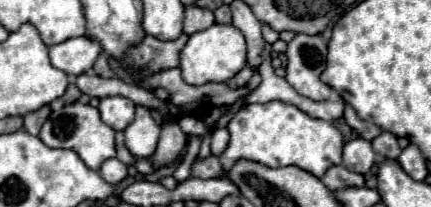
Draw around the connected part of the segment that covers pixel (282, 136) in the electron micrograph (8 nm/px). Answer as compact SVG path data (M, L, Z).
M270 101L264 105L244 105L230 119L226 129L230 133L230 141L218 157L224 171L228 171L238 159L250 159L266 163L268 167L294 165L312 173L314 177L322 177L332 165L342 163L342 133L332 123L314 119L296 109L294 105L282 101Z

